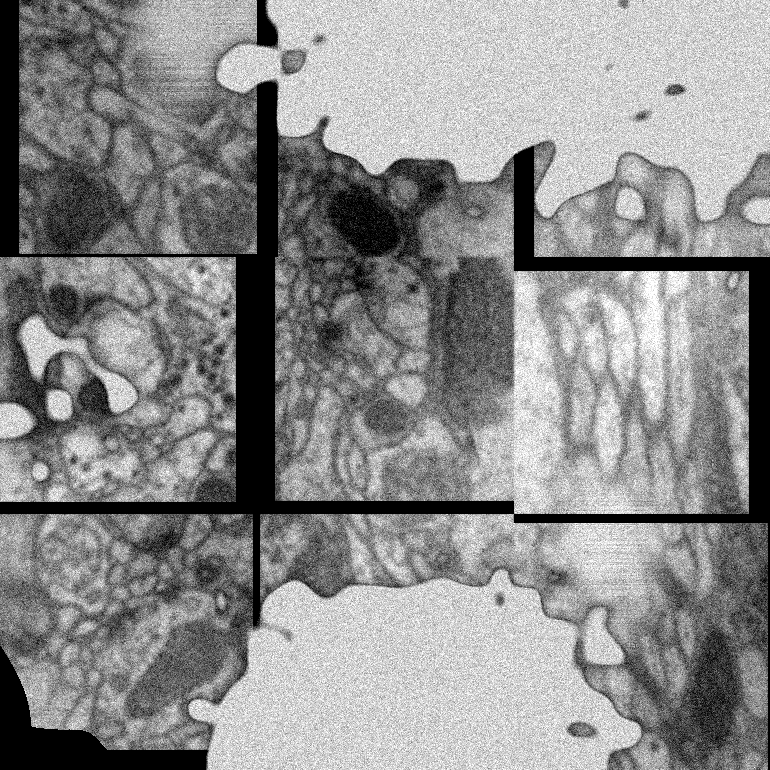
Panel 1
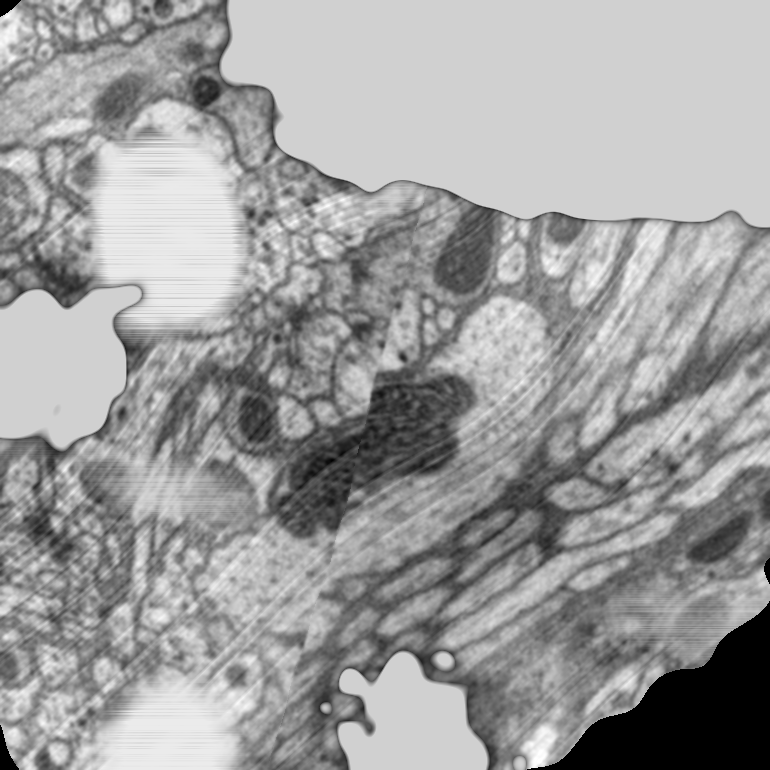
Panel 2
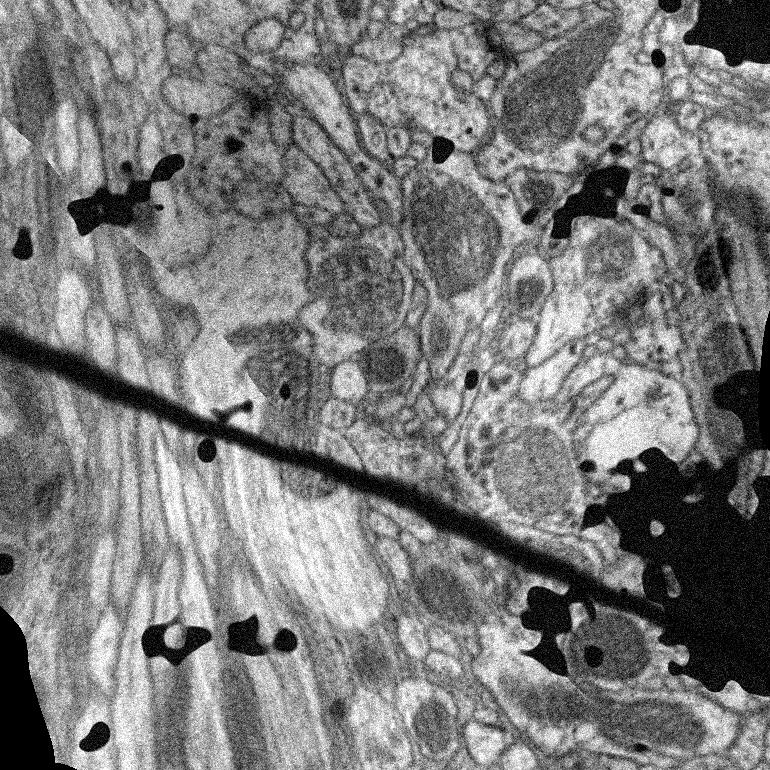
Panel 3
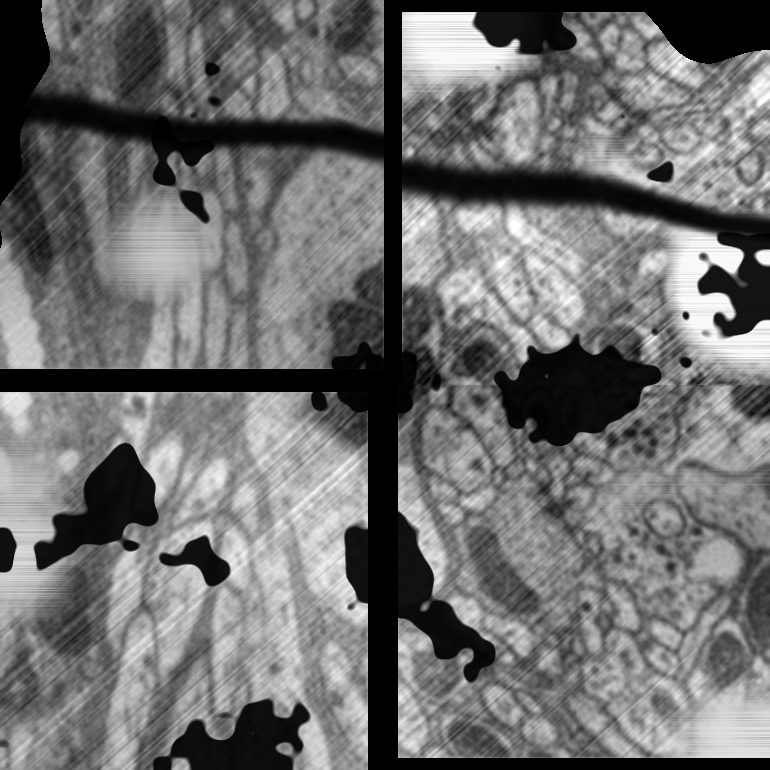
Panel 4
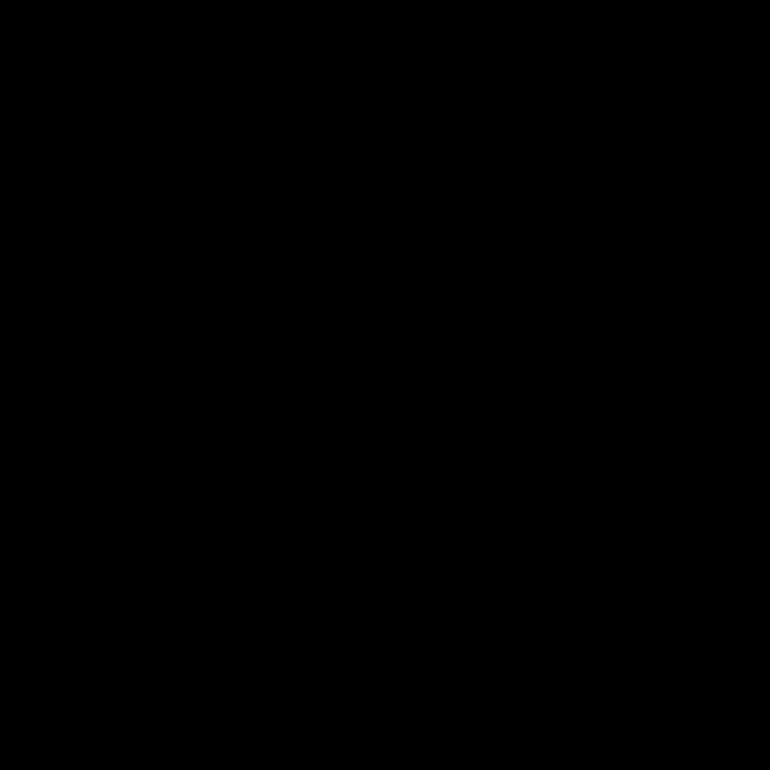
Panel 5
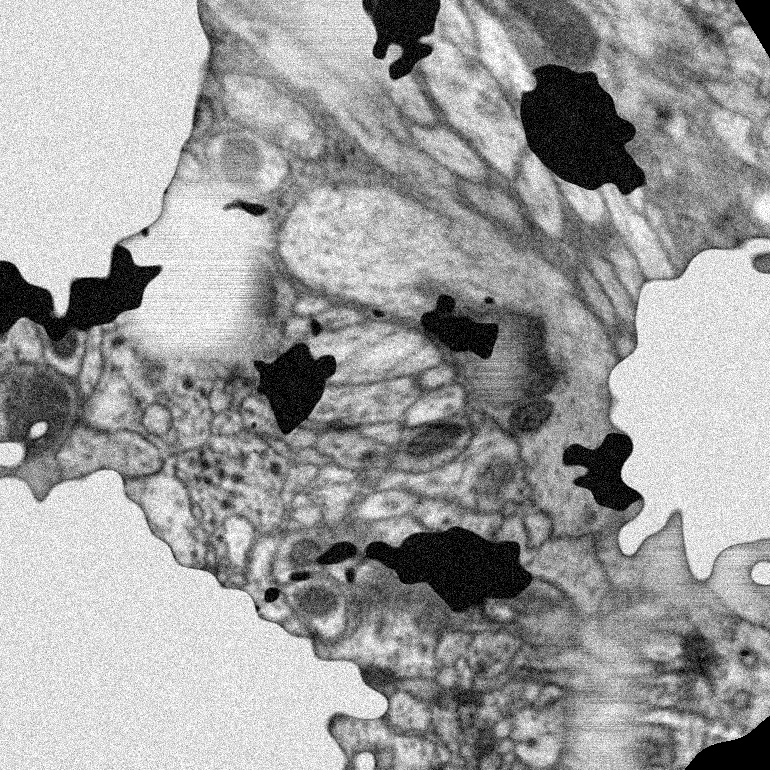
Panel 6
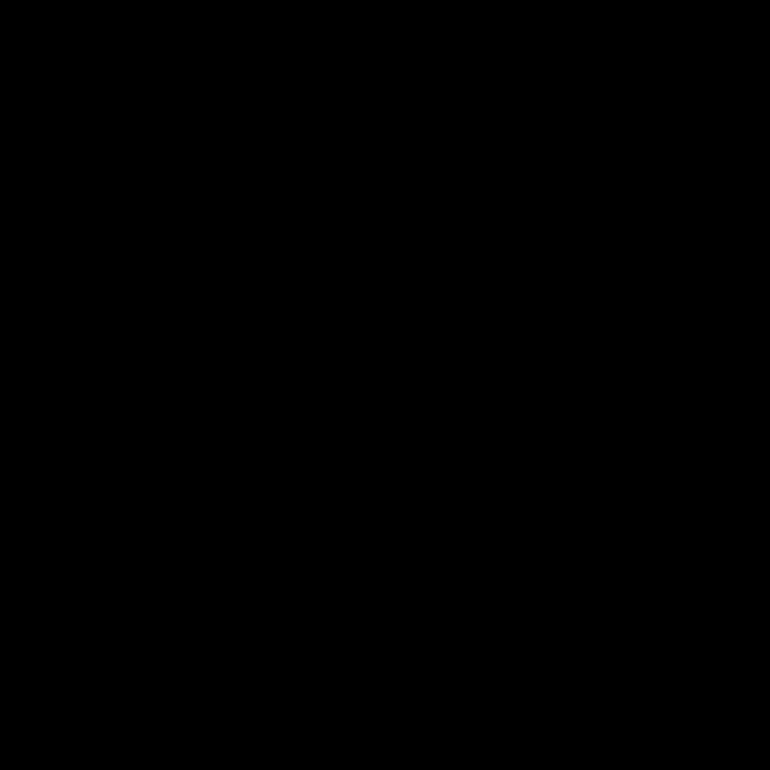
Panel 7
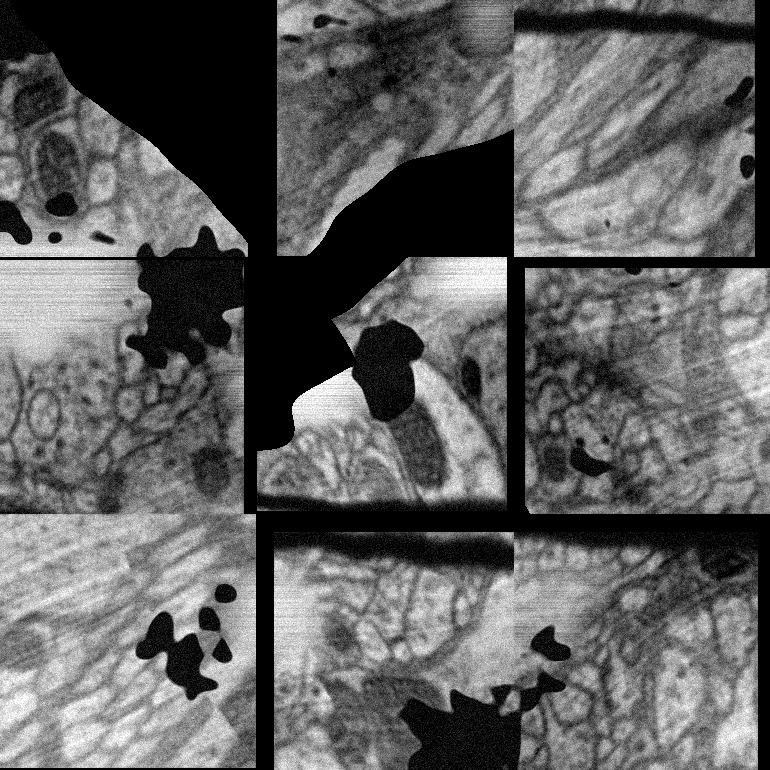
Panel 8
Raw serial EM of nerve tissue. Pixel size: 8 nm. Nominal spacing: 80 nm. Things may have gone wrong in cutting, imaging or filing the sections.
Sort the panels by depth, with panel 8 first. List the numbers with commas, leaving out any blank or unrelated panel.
8, 4, 6, 2, 1, 3

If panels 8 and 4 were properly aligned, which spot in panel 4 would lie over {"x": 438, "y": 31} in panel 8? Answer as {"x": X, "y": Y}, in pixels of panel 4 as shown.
{"x": 95, "y": 557}

